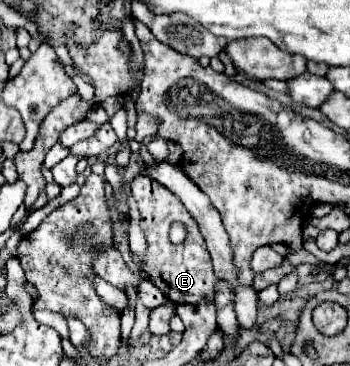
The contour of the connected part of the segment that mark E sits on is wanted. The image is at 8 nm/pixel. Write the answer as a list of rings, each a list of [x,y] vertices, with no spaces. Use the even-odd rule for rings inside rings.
[[[136,175],[130,187],[140,209],[140,227],[148,245],[144,255],[136,255],[136,253],[130,253],[130,255],[134,263],[138,263],[140,271],[144,273],[144,279],[150,279],[156,287],[160,287],[164,295],[176,305],[178,303],[194,305],[204,297],[214,297],[214,285],[218,279],[214,277],[210,253],[206,251],[204,237],[200,235],[194,217],[190,217],[190,213],[186,211],[186,207],[178,201],[174,193],[166,191],[164,185],[156,183],[148,175]],[[176,221],[186,227],[186,239],[178,245],[174,245],[168,237],[170,225]]]

